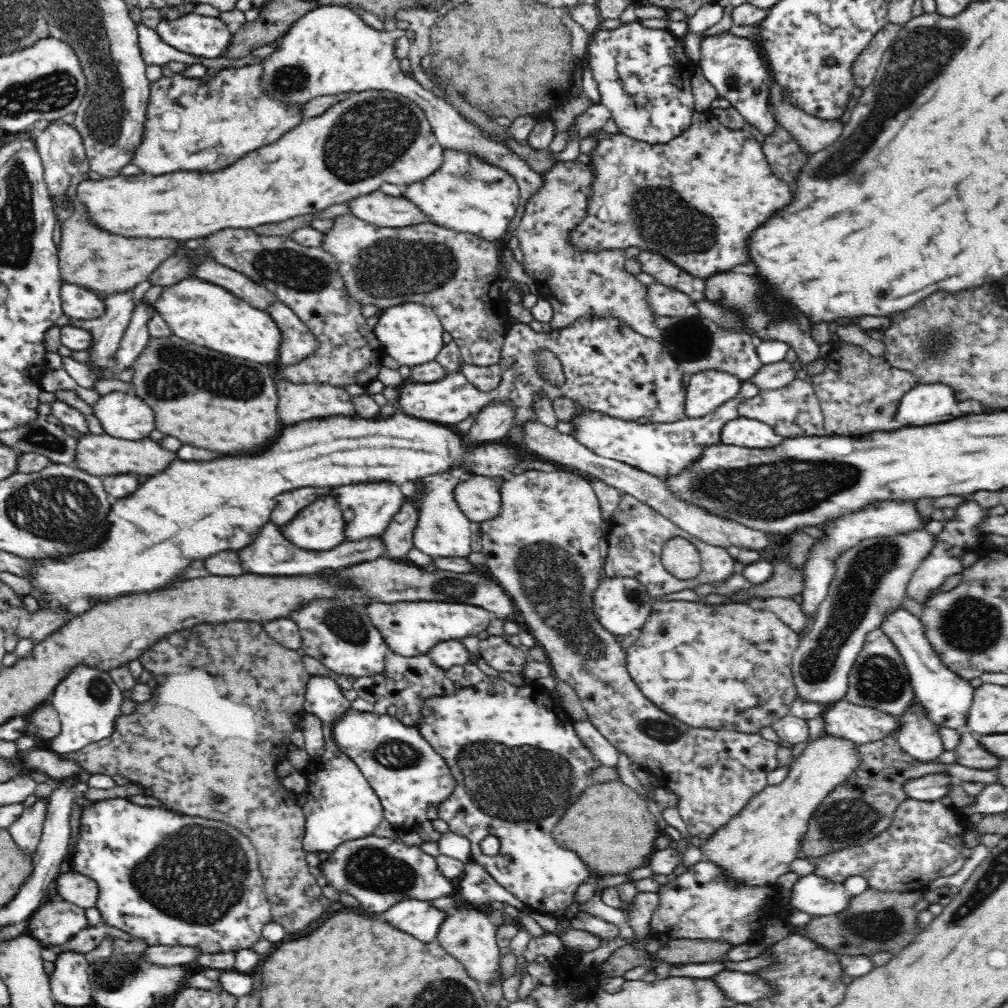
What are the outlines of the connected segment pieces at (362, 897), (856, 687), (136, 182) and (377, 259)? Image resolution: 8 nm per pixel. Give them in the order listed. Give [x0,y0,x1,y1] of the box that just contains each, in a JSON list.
[[320,835,454,914],[844,629,914,717],[71,90,444,239],[320,214,510,367]]

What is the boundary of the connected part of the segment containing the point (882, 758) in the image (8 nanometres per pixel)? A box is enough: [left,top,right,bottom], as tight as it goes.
[800,732,999,856]

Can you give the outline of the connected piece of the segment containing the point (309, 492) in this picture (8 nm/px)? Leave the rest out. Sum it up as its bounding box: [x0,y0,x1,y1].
[271,488,330,532]

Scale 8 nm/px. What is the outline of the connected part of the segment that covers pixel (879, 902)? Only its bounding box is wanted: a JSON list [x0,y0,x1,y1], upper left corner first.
[805,889,923,956]

